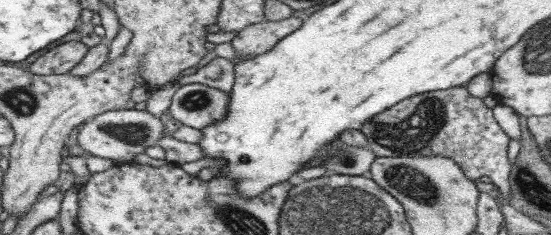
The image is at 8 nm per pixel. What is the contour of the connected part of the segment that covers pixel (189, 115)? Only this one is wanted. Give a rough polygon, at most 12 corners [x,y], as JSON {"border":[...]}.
{"border":[[181,81],[169,110],[174,125],[200,131],[222,121],[229,92]]}

